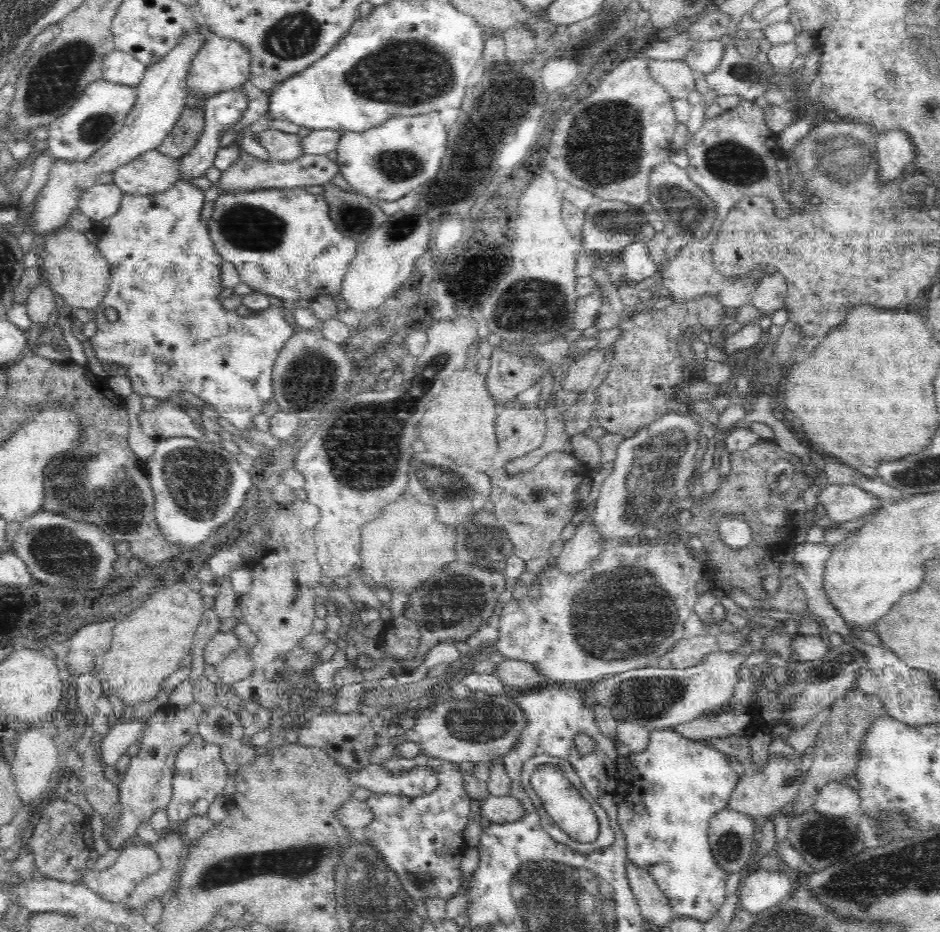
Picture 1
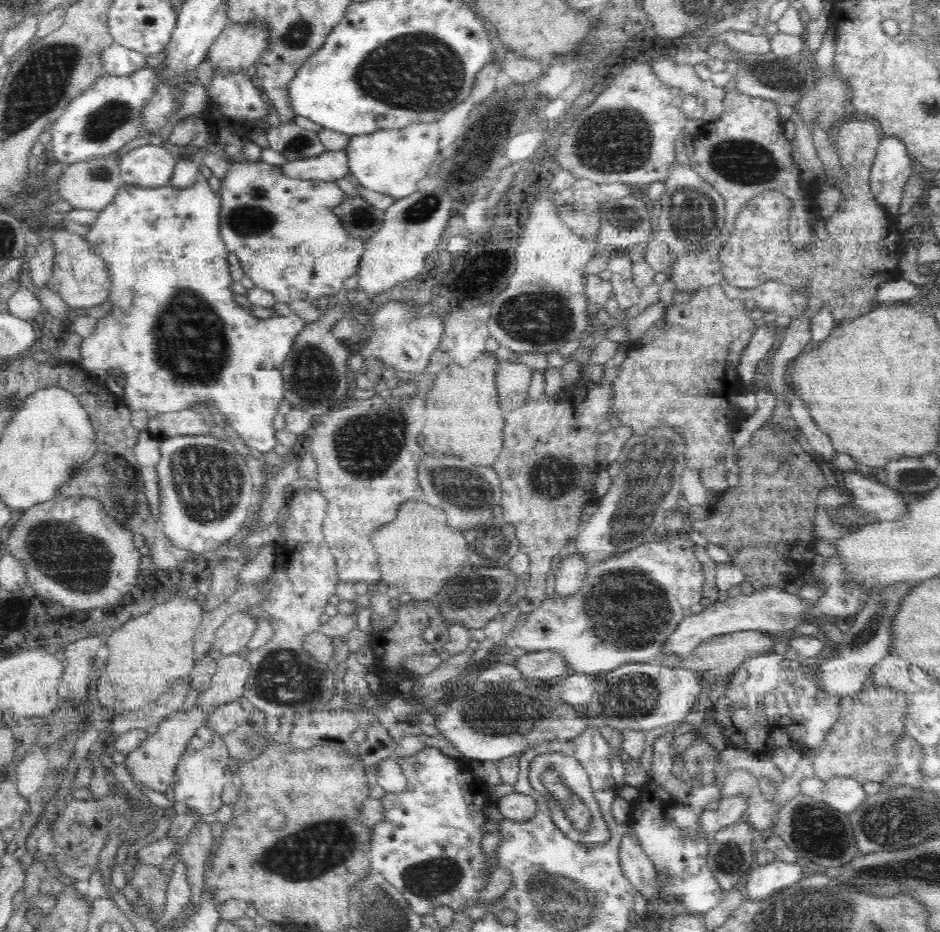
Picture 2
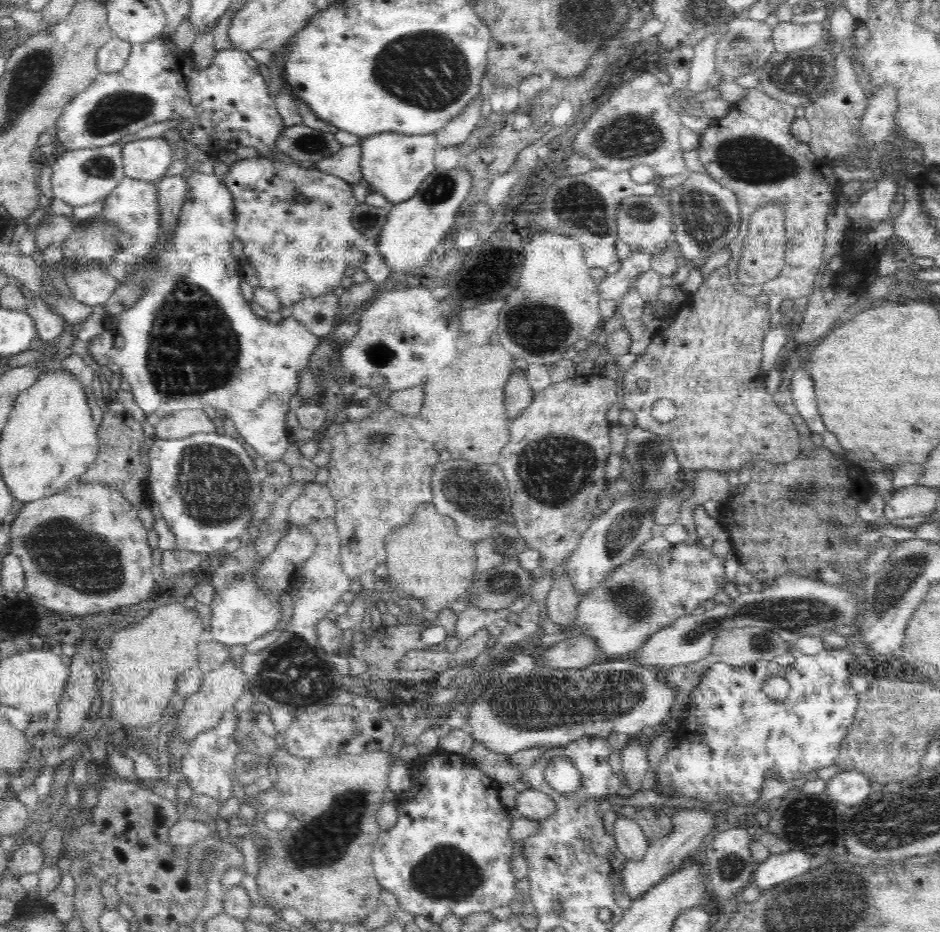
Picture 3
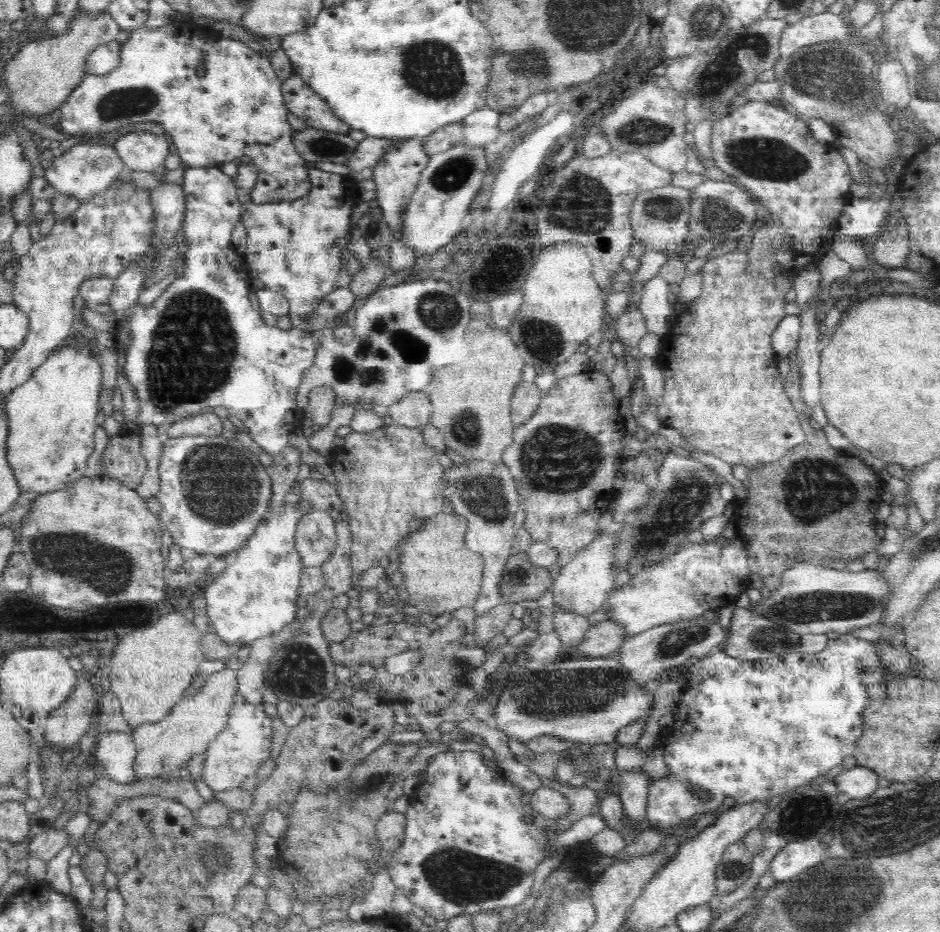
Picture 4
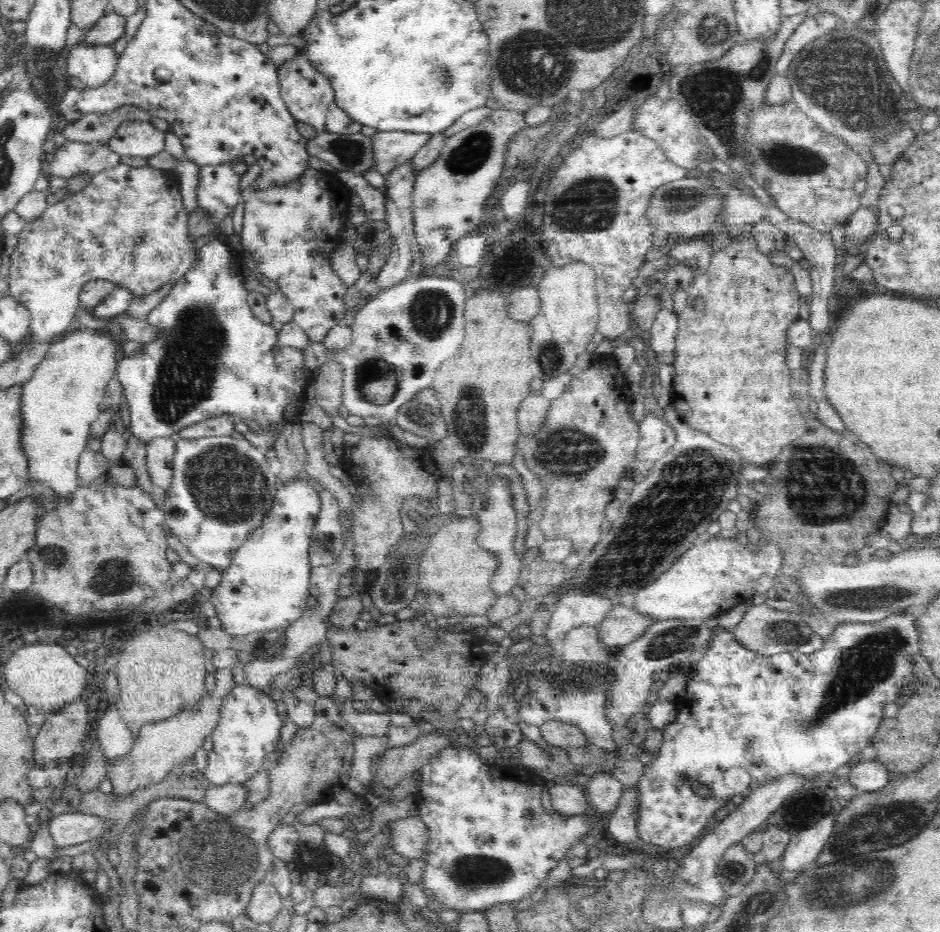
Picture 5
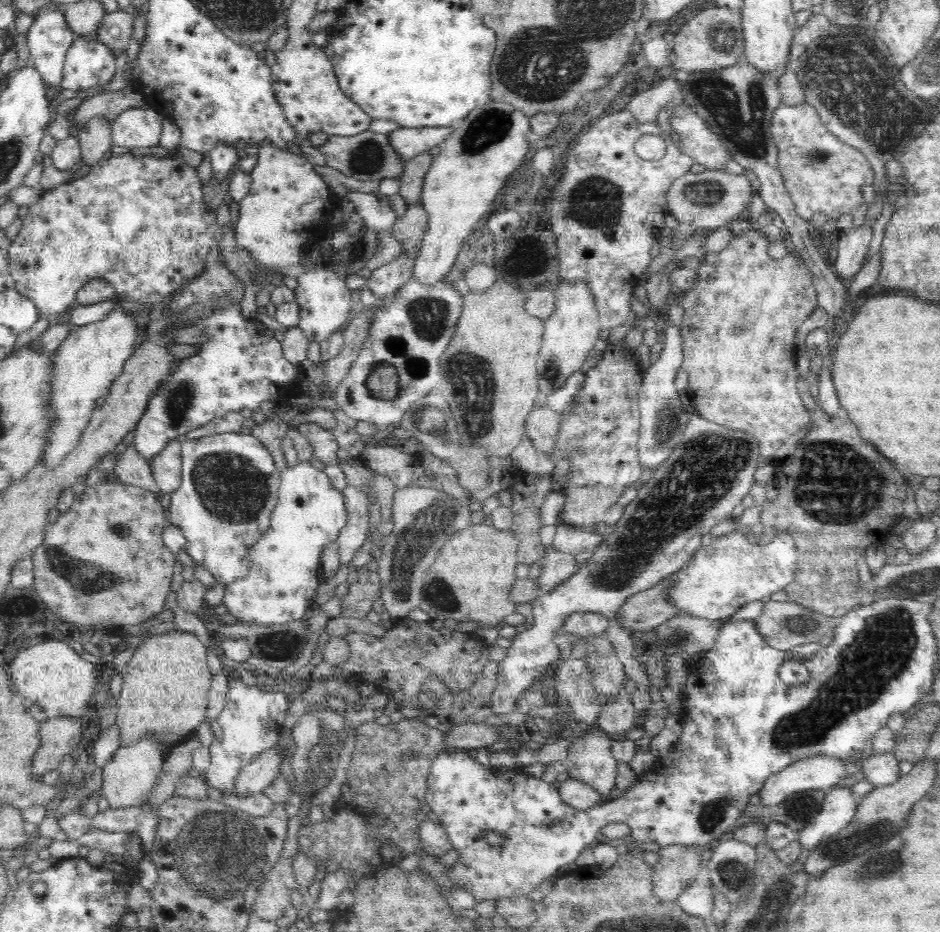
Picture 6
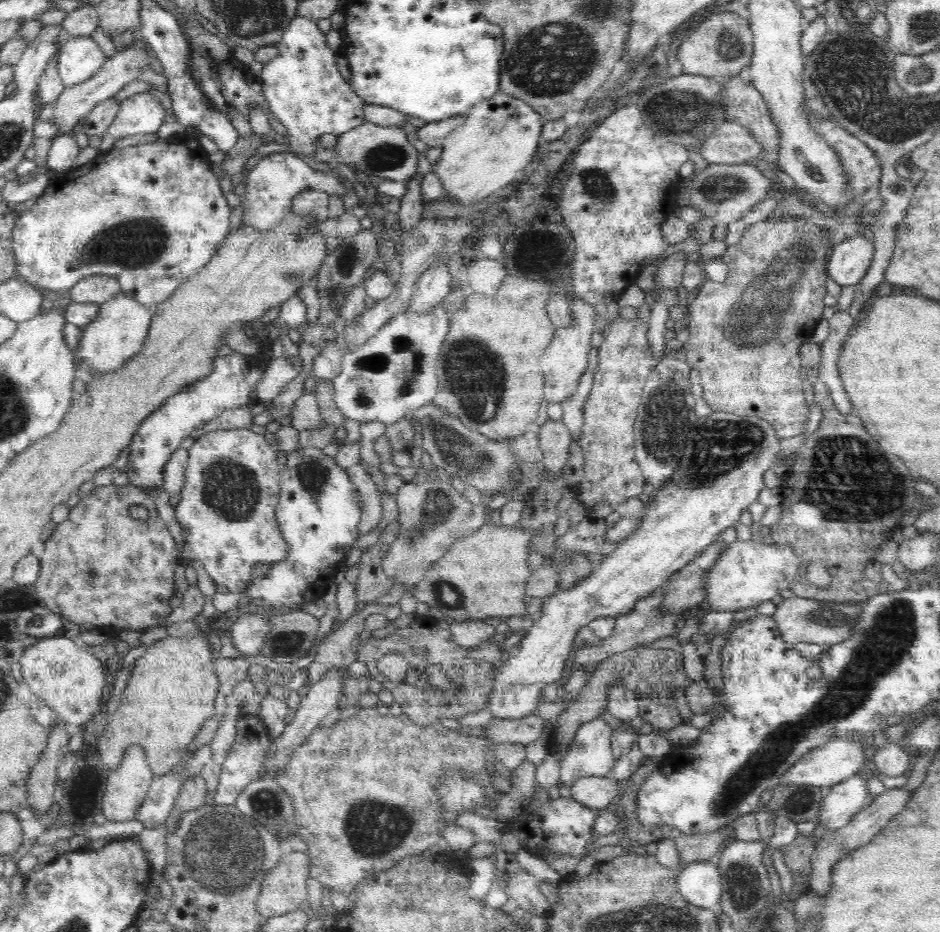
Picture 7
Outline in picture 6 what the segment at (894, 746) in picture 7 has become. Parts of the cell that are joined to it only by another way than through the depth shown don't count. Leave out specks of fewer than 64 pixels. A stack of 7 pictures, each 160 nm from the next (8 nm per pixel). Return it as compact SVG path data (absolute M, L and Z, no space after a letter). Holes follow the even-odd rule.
M890 751L886 753L867 752L859 778L872 783L875 788L889 786L901 777L899 763L900 761Z

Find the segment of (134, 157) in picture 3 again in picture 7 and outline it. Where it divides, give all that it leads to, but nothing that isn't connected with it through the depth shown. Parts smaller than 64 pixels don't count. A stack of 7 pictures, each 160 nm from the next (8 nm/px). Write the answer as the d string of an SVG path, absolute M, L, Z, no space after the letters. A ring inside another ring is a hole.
M149 91L134 94L120 104L108 133L115 140L136 134L157 133L166 116L166 110Z

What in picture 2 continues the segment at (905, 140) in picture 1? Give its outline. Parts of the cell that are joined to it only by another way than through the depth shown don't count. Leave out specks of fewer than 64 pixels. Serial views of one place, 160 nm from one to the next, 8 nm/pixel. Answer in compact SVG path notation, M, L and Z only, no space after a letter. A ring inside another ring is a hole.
M884 136L871 166L871 192L892 216L900 210L904 185L914 175L910 162L905 144L899 138Z

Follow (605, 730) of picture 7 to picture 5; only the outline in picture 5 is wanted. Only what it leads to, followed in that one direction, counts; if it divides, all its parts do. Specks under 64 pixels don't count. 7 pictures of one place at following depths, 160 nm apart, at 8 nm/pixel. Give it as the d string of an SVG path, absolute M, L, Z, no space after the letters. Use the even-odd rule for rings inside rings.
M598 773L590 776L587 784L590 791L590 805L595 814L614 813L625 787L613 774Z

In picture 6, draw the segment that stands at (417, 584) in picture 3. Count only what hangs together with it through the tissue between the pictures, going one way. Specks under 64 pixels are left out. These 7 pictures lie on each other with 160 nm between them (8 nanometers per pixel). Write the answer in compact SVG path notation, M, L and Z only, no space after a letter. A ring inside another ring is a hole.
M482 523L454 531L428 570L420 598L430 606L429 611L434 611L434 618L443 622L448 619L476 620L498 627L504 616L516 610L516 604L509 599L509 592L516 582L517 550L518 539L510 529L500 531Z

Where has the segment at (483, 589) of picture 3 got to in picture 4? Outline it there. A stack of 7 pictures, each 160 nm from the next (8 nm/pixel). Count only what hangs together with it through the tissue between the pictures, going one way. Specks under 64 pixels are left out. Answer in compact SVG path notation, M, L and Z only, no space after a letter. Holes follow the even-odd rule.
M524 527L516 531L512 543L512 556L506 562L504 574L499 582L503 603L508 606L522 600L535 600L553 586L553 578L548 574L548 567L530 563L526 555L525 551L533 542Z

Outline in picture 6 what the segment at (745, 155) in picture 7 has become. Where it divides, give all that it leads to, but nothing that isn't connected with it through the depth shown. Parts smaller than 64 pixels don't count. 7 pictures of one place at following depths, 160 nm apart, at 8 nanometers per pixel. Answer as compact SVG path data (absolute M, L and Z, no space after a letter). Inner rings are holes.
M684 105L677 106L667 117L666 123L680 136L675 142L680 152L706 169L724 170L726 162L731 159L729 152L696 113Z

